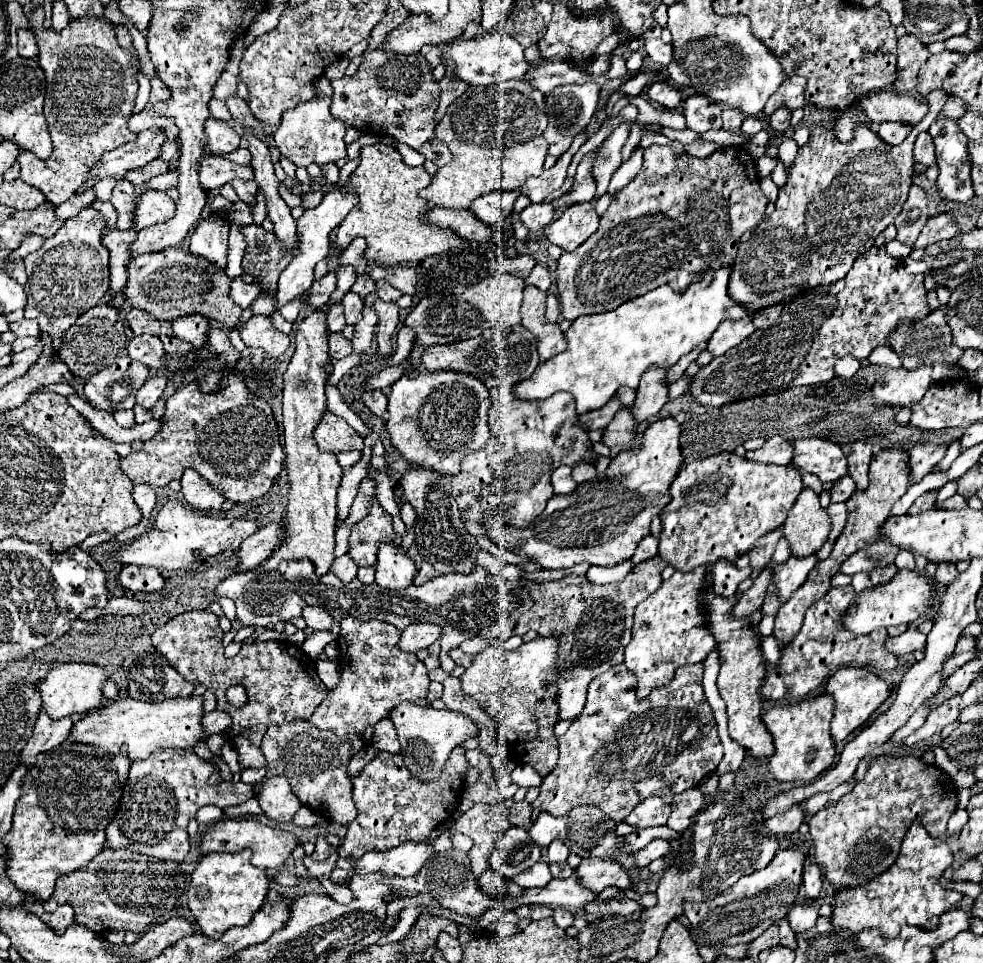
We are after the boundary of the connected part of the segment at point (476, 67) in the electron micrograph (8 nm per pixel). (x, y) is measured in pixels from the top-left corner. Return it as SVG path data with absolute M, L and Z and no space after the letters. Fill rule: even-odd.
M495 29L495 31L487 31L485 35L477 37L477 39L455 39L449 45L441 47L443 55L453 59L455 63L455 75L463 81L467 81L469 85L493 85L493 83L503 83L509 79L525 79L527 67L529 63L523 57L523 47L511 39L509 35L505 35L505 31Z

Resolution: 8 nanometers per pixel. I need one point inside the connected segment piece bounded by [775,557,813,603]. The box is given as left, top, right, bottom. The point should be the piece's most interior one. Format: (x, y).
(789, 576)

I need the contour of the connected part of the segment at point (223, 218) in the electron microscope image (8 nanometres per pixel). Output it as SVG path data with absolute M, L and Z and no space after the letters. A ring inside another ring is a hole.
M213 213L195 227L191 235L191 253L205 257L223 269L227 263L227 235L229 215Z

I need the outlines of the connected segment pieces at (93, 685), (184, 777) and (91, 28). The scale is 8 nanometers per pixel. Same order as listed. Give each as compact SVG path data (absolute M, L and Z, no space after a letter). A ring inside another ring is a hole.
M87 663L57 665L47 673L47 677L37 681L37 689L39 689L41 701L43 701L43 709L53 719L87 713L87 711L101 705L101 701L103 701L101 685L105 683L105 679L107 679L107 673L97 665L87 665Z
M193 749L157 751L143 761L135 761L129 771L129 781L123 787L119 813L107 827L105 847L133 847L135 853L145 853L149 857L183 861L189 853L187 823L195 817L195 813L201 807L217 803L217 807L223 809L229 805L241 805L247 799L255 797L253 787L241 781L237 785L229 783L211 787L207 781L213 771L213 765L199 759Z
M35 1L23 5L29 27L37 35L39 65L45 71L47 91L43 113L53 142L53 151L47 159L37 159L31 151L19 153L21 179L36 187L56 207L67 201L87 181L91 167L103 157L103 153L117 149L129 141L137 141L137 133L129 131L127 121L133 113L137 95L137 59L131 51L119 47L115 37L115 25L105 17L71 19L63 31L45 29L43 7ZM71 103L69 109L55 109L54 105ZM56 119L83 119L83 136L71 136L65 125Z

